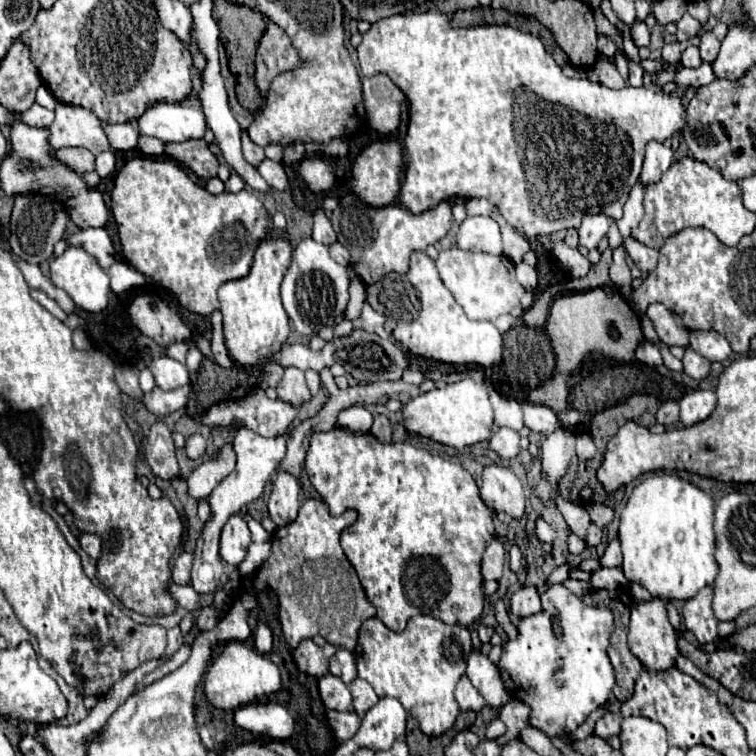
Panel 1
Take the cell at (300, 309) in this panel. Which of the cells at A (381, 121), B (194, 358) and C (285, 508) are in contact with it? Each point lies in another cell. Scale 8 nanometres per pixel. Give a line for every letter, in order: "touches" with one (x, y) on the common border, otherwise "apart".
A: apart
B: apart
C: apart

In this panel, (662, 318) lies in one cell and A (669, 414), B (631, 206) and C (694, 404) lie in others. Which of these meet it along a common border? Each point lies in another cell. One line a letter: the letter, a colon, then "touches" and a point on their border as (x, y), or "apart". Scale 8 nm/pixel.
A: apart
B: apart
C: apart

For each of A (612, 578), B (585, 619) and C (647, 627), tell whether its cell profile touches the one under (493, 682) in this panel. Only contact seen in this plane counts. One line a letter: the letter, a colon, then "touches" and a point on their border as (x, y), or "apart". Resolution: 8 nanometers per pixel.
A: apart
B: touches (503, 682)
C: apart

